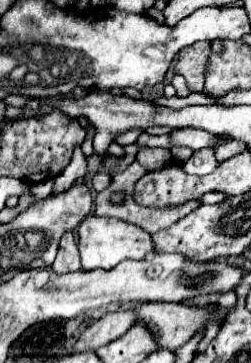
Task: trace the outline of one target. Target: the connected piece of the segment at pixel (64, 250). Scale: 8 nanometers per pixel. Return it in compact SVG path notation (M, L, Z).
M66 231L62 241L60 241L60 249L56 255L56 261L52 263L52 269L56 273L70 273L70 271L78 271L80 269L80 253L78 253L78 245L74 239L72 231Z

